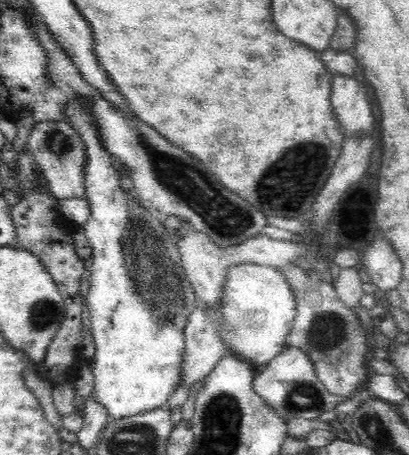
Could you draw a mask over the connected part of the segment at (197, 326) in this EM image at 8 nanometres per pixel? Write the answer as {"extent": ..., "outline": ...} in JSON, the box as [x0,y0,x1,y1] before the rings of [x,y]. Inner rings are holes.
{"extent":[165,303,228,414],"outline":[[[203,303],[197,305],[197,309],[189,316],[184,329],[184,338],[185,347],[182,363],[182,380],[178,388],[169,396],[169,401],[167,401],[167,405],[165,406],[165,409],[171,410],[173,414],[187,402],[191,386],[201,381],[201,379],[205,379],[213,371],[221,356],[228,352],[221,338],[218,337],[218,331],[214,327],[212,318],[208,316]]]}

